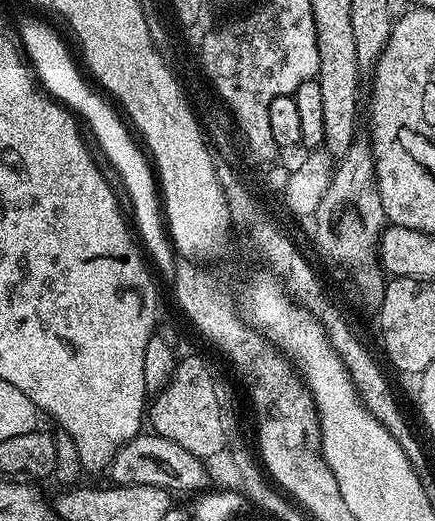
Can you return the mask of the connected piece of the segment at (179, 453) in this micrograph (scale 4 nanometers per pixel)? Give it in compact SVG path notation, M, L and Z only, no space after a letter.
M139 434L134 440L128 440L113 455L113 460L107 469L107 476L113 479L110 481L114 485L159 486L169 489L170 493L173 494L177 494L177 492L197 494L210 487L211 481L202 457L183 450L183 446L179 446L162 436L145 435Z

